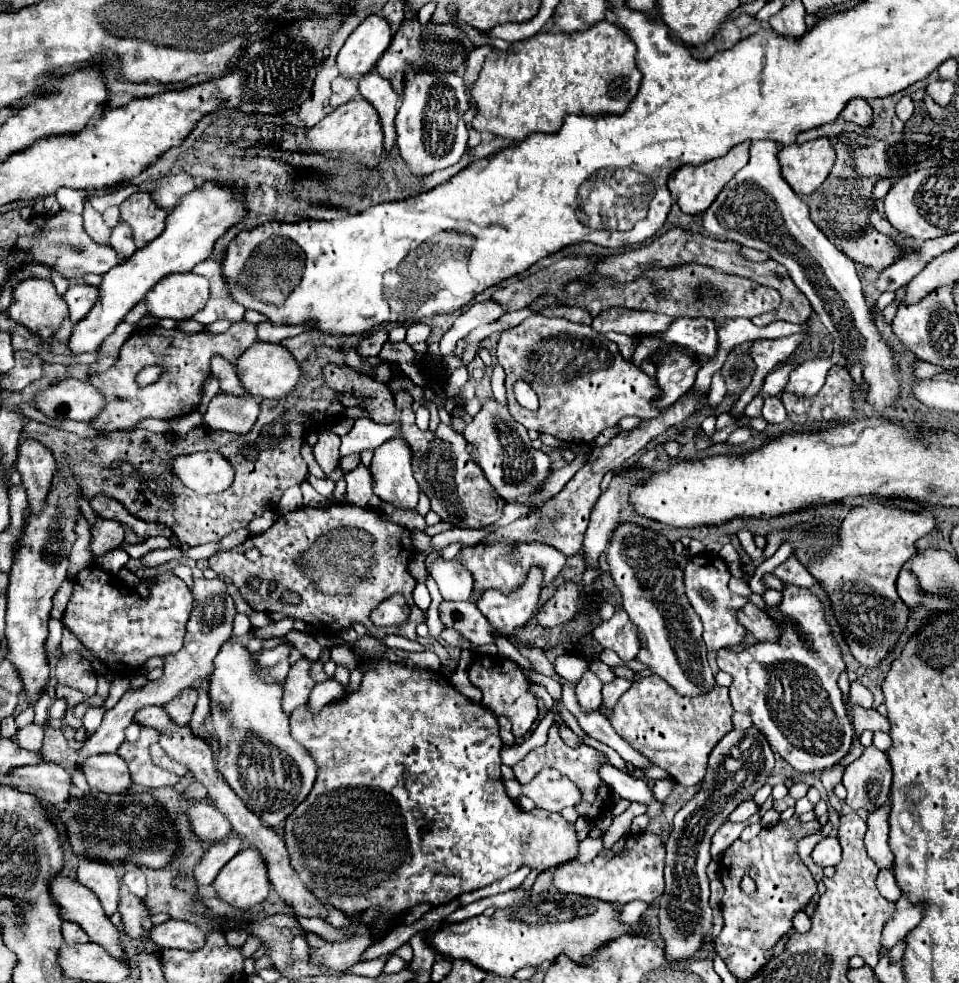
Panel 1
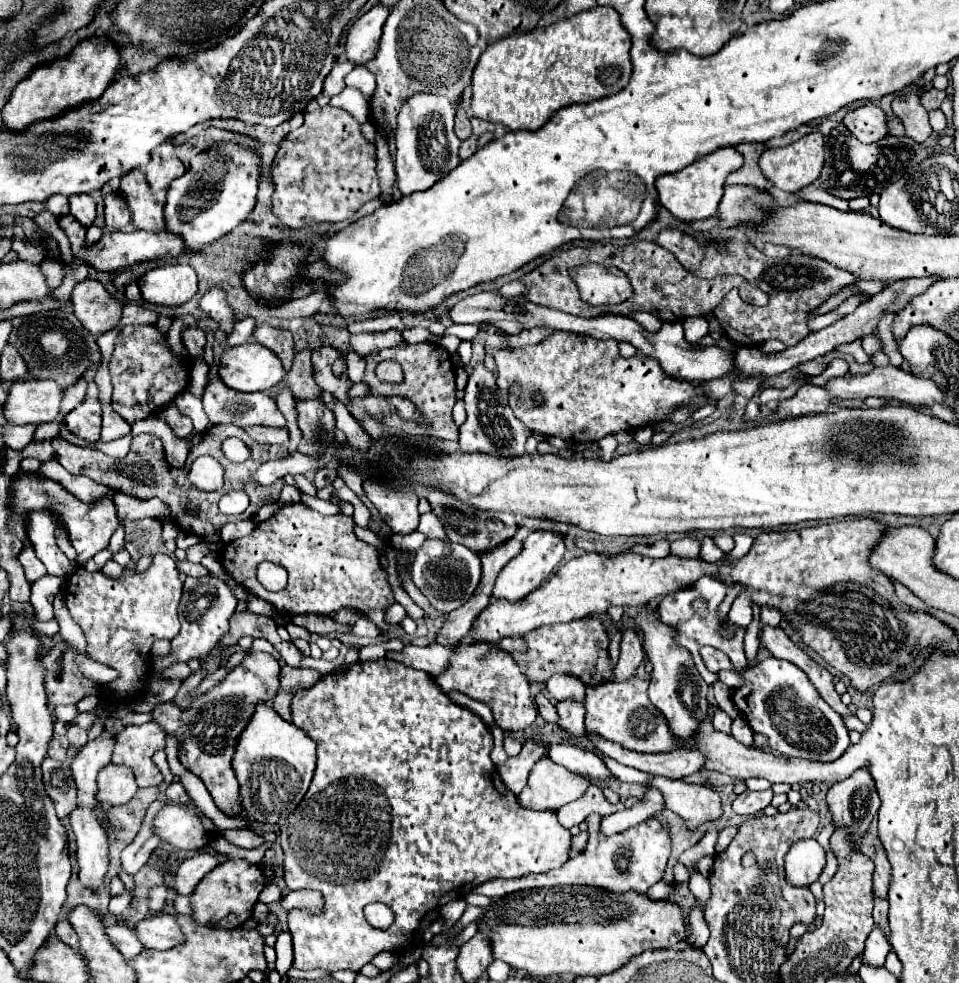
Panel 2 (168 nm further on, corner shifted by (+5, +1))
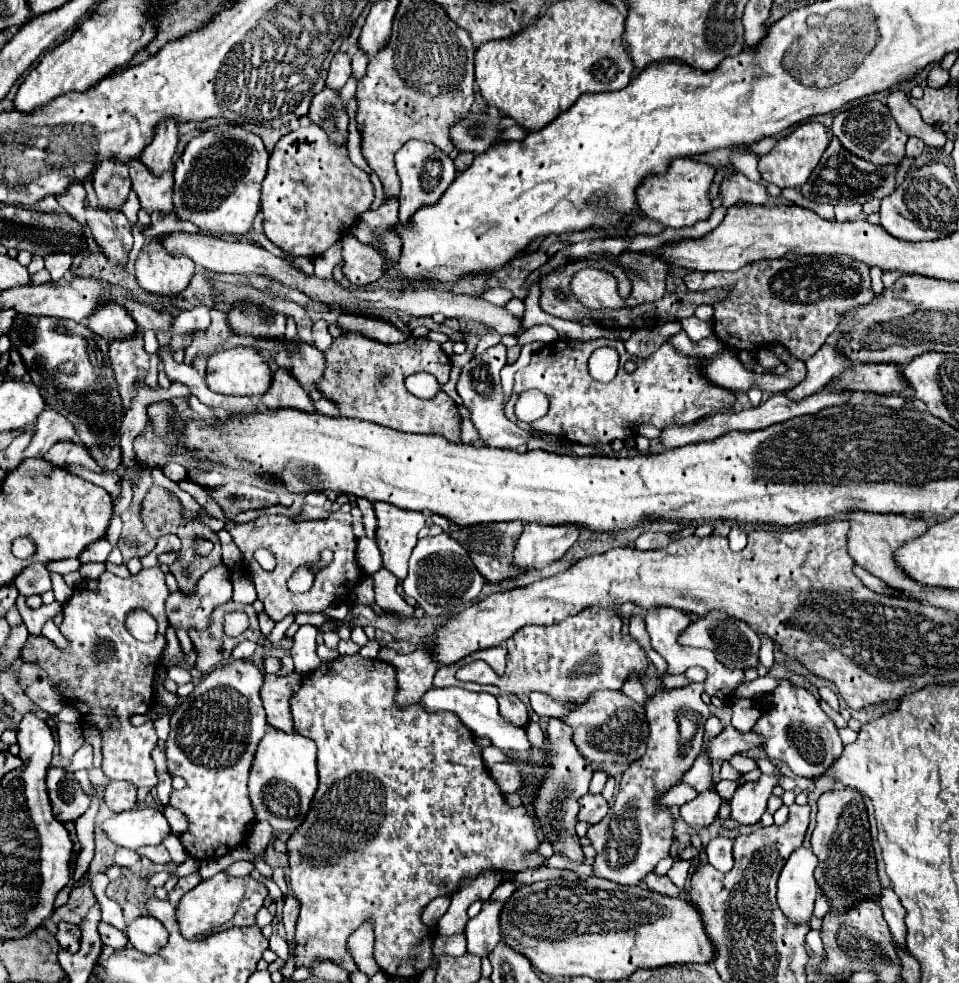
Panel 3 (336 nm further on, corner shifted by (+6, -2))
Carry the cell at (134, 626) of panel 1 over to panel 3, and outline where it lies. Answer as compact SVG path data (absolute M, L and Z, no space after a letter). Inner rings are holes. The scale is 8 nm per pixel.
M150 567L142 569L138 575L120 579L112 573L104 573L98 579L98 591L90 591L84 585L74 589L74 595L64 605L64 621L60 631L68 637L70 645L66 649L56 649L56 645L43 635L30 635L22 647L22 659L38 663L50 677L52 685L66 679L68 691L64 697L72 703L72 697L80 703L76 709L82 715L82 721L92 723L100 729L102 735L102 771L110 779L132 781L136 787L156 787L156 767L150 757L152 749L158 745L154 723L145 723L134 727L130 717L134 713L146 713L152 709L152 679L156 665L164 649L164 633L168 627L166 619L166 599L170 591L164 581L162 569ZM134 609L148 611L158 623L158 635L154 643L136 641L126 629L126 617ZM106 643L106 653L98 653L100 645Z

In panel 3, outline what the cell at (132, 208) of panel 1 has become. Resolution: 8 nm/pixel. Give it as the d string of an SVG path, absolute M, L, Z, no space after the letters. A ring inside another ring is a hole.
M136 159L128 163L130 167L130 181L132 189L136 191L140 199L140 207L148 213L158 211L158 213L172 213L172 173L164 173L162 177L152 177L148 169Z

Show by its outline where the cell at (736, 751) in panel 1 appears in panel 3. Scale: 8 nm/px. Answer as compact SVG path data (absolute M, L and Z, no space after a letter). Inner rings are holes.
M734 699L732 701L732 727L740 733L748 733L760 715L760 705L754 699Z

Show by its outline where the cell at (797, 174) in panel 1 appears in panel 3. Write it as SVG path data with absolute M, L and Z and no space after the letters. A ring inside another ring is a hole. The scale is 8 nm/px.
M816 121L802 123L788 137L782 137L770 153L766 153L764 157L760 157L758 171L760 171L760 175L762 175L762 179L766 183L774 183L780 189L784 189L784 187L800 189L808 181L810 173L816 169L816 165L818 165L824 149L828 147L828 141L830 139L828 139L828 133L826 133L824 125L820 125Z

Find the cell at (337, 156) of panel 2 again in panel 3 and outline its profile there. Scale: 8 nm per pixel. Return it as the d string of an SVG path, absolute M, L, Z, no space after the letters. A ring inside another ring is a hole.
M310 123L284 135L270 155L260 201L264 233L292 255L318 257L348 233L356 217L368 211L372 201L374 185L370 175L350 161L346 143L332 141L320 125Z

